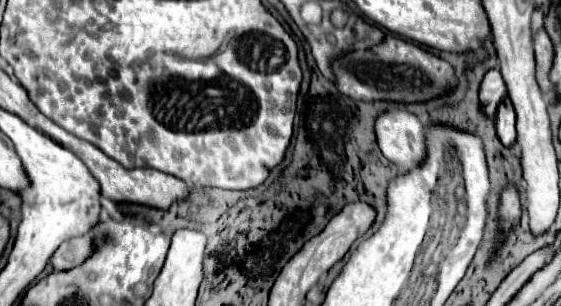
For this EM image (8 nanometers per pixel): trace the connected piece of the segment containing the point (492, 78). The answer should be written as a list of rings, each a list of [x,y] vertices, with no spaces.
[[[497,68],[489,70],[481,82],[481,88],[479,88],[479,100],[481,100],[481,106],[483,106],[483,112],[487,116],[495,114],[497,106],[501,104],[501,100],[507,96],[507,86],[505,86],[505,80],[501,76],[501,72]]]

